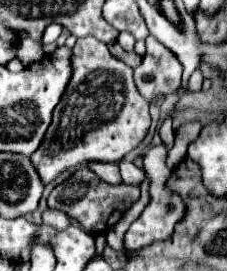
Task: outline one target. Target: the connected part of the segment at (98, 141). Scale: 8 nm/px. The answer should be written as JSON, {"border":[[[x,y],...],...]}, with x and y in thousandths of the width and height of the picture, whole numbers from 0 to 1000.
{"border":[[[361,137],[335,151],[335,166],[317,181],[317,292],[308,292],[264,380],[247,387],[229,454],[194,498],[176,550],[141,572],[141,594],[167,616],[176,661],[194,675],[220,675],[256,638],[291,631],[317,609],[352,609],[352,601],[388,601],[388,594],[520,601],[529,587],[546,587],[581,550],[599,550],[626,528],[626,513],[661,483],[670,432],[652,417],[661,380],[626,365],[581,269],[590,269],[581,247],[564,247],[555,232],[511,218],[476,188],[476,173],[458,159],[441,159],[423,137]]]}

